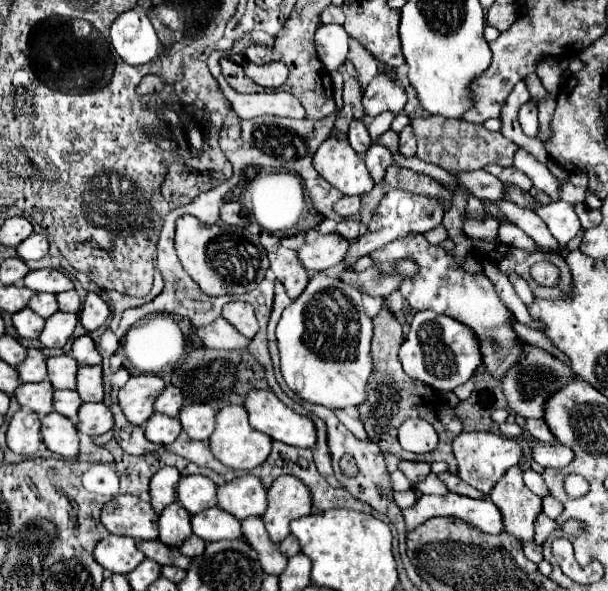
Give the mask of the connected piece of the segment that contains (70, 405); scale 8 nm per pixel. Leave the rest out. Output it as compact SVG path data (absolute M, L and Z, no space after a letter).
M54 391L52 401L54 401L54 409L68 419L76 419L76 413L82 405L82 399L80 395L76 395L76 391Z

